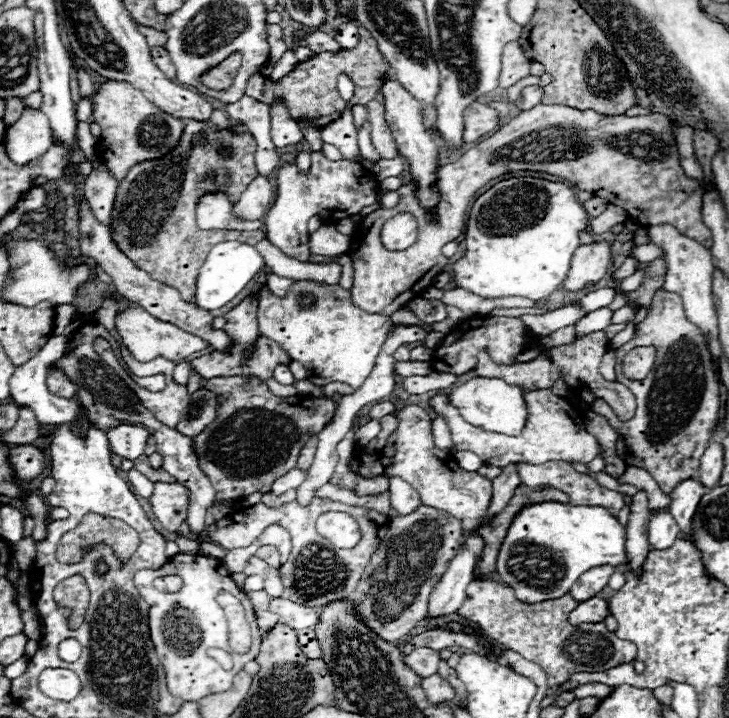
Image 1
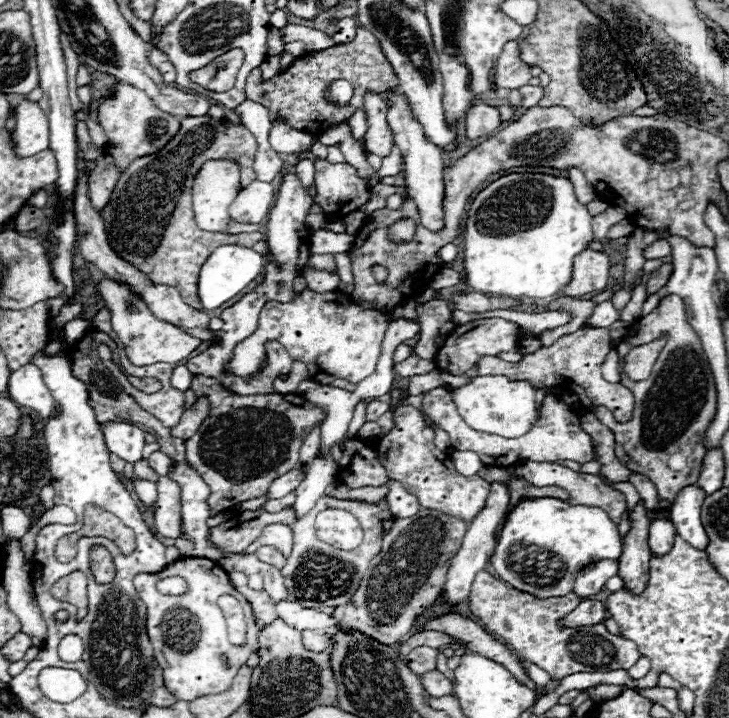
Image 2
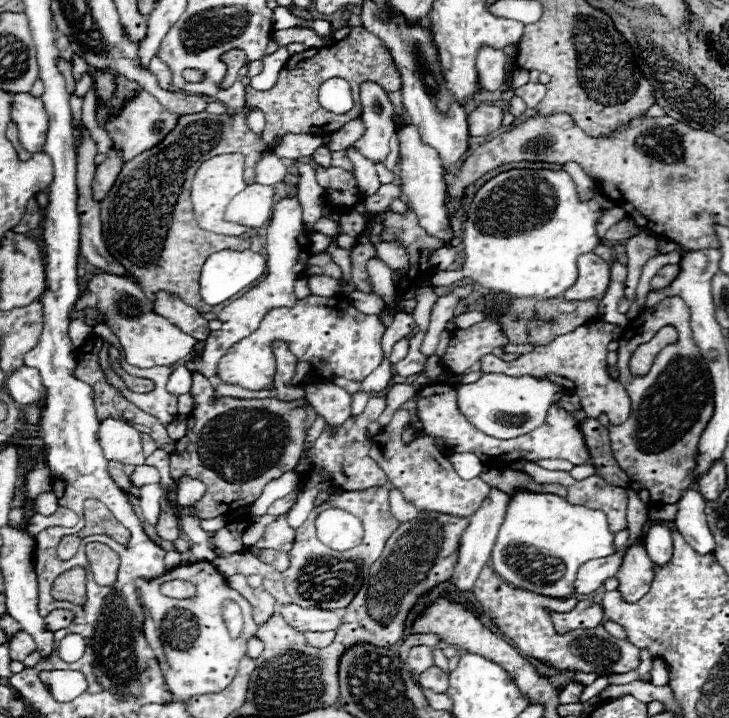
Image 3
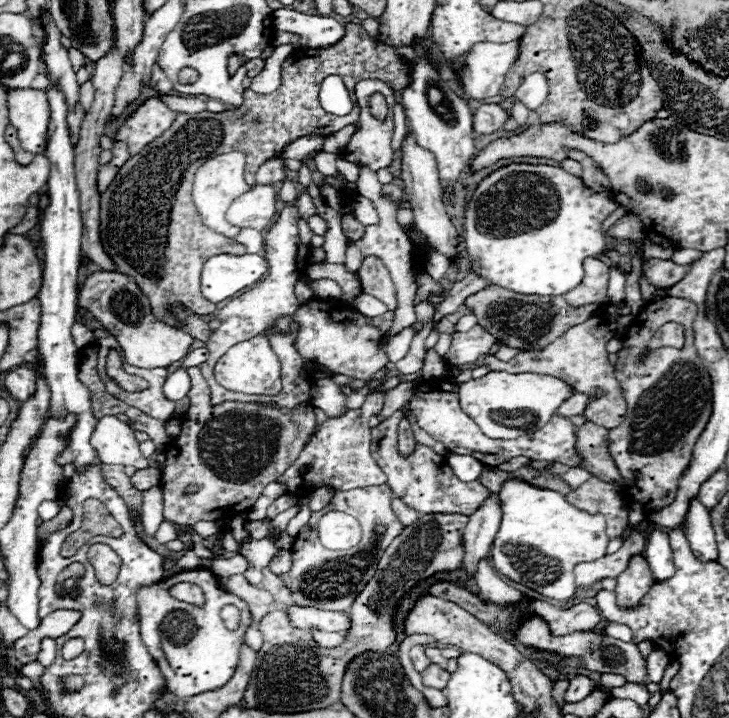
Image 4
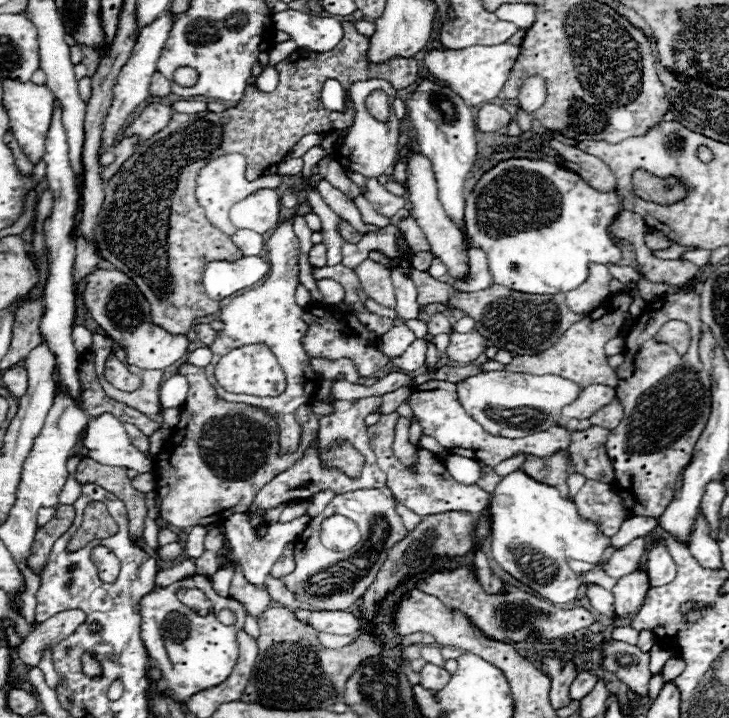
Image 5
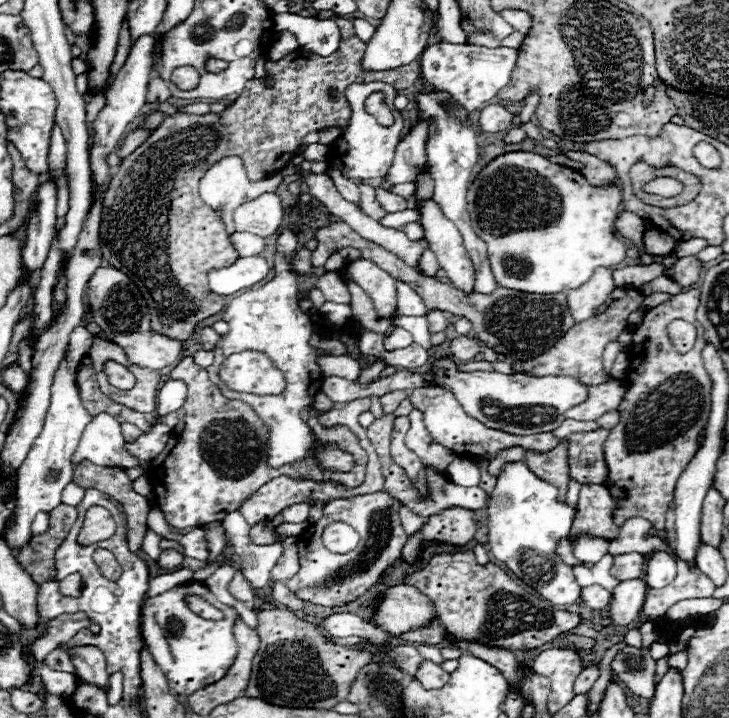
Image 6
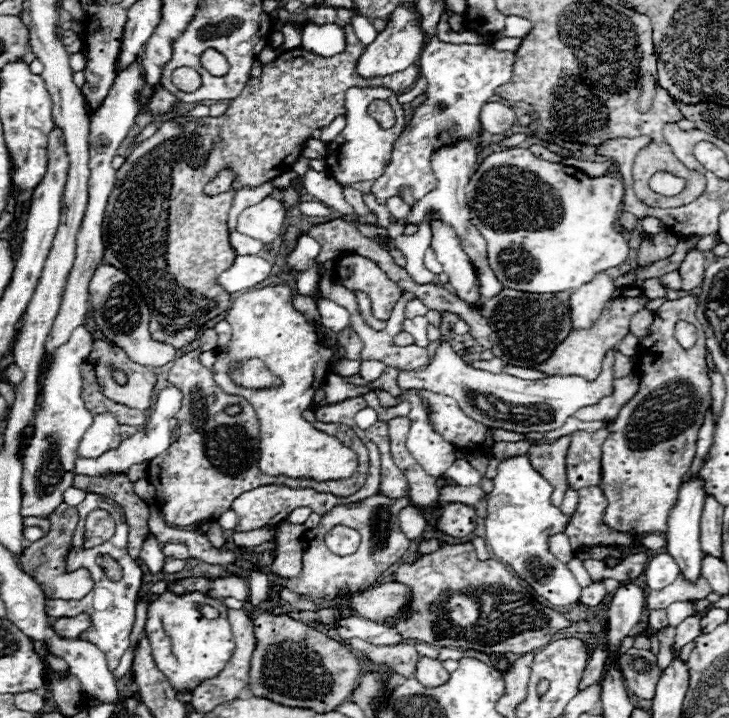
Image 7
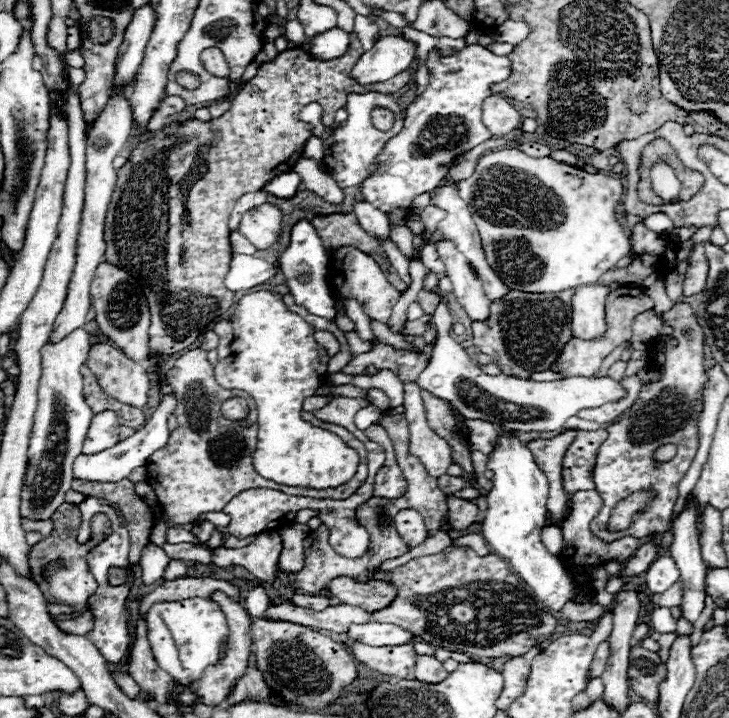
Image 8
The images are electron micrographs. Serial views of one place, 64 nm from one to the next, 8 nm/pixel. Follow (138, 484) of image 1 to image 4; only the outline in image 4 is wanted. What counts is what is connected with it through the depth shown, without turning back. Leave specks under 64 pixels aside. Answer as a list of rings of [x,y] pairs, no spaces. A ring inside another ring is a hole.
[[[152,486],[152,488],[144,490],[142,494],[144,494],[144,498],[142,498],[142,524],[144,524],[144,530],[154,536],[160,522],[164,520],[164,516],[162,516],[162,492],[158,486]]]

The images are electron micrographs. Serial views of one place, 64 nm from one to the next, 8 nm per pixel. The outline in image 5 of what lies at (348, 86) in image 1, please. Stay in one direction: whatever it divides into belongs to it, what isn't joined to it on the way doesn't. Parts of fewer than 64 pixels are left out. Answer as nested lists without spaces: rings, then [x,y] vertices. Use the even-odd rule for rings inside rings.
[[[326,80],[324,90],[322,90],[322,104],[328,110],[344,112],[346,110],[346,98],[348,98],[348,94],[338,80]]]

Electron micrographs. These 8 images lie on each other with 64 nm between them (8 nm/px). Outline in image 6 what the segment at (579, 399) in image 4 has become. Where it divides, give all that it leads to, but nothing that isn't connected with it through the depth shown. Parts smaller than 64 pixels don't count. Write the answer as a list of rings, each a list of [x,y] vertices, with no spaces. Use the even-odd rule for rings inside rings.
[[[614,380],[614,382],[606,382],[606,384],[598,384],[598,386],[588,386],[588,398],[582,404],[570,408],[566,412],[566,418],[596,420],[604,412],[618,408],[624,398],[624,392],[626,392],[626,384],[622,380]]]

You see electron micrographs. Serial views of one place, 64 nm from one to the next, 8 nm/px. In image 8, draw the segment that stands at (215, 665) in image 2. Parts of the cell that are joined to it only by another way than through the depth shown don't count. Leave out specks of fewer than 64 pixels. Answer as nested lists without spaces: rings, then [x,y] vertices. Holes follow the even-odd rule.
[[[186,598],[176,602],[156,602],[146,616],[146,624],[158,666],[182,686],[194,684],[208,666],[218,664],[226,656],[222,646],[230,634],[228,622],[222,608],[212,600]]]

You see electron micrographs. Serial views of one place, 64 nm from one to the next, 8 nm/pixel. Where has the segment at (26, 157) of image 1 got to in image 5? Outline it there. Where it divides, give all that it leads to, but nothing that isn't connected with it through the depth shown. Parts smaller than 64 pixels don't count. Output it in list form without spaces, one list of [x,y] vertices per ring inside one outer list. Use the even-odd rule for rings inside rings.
[[[4,80],[2,84],[4,84],[4,108],[10,118],[10,130],[14,132],[14,138],[24,150],[24,154],[32,162],[38,162],[44,156],[44,142],[52,120],[54,94],[46,86],[38,86],[32,82],[20,84],[18,80]]]

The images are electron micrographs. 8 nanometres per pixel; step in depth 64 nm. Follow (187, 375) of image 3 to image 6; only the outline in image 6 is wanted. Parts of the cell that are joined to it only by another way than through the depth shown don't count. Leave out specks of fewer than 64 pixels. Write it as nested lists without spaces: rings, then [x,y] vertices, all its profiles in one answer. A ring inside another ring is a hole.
[[[168,380],[160,388],[158,398],[156,398],[156,402],[158,402],[156,412],[158,412],[158,416],[162,418],[168,412],[176,412],[178,408],[182,408],[184,400],[186,400],[186,384],[182,380]]]

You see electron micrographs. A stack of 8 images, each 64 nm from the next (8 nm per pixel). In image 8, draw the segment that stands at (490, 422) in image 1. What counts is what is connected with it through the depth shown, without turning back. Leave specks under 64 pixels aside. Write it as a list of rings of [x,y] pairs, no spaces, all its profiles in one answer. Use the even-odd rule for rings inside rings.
[[[440,304],[434,312],[432,324],[436,326],[438,338],[428,366],[420,372],[416,384],[422,390],[428,390],[436,398],[450,400],[460,414],[470,420],[484,420],[502,426],[504,430],[514,432],[552,432],[560,430],[570,416],[576,416],[582,408],[598,408],[606,402],[618,400],[624,396],[624,388],[610,376],[602,378],[584,378],[570,376],[552,382],[532,382],[506,374],[490,376],[482,372],[466,354],[466,350],[454,342],[448,332],[452,326],[450,310]],[[330,394],[330,396],[311,396],[310,398],[306,398],[304,400],[303,408],[306,411],[313,411],[324,407],[330,400],[334,398],[334,394]]]

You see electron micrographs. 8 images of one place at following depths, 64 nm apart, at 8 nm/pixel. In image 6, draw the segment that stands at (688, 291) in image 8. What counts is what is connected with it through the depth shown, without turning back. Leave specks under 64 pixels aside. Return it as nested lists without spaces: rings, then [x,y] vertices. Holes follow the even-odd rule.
[[[694,256],[680,258],[678,262],[674,262],[672,268],[664,270],[664,274],[668,274],[682,288],[690,288],[692,284],[696,284],[696,280],[700,278],[700,272],[702,272],[702,264]]]

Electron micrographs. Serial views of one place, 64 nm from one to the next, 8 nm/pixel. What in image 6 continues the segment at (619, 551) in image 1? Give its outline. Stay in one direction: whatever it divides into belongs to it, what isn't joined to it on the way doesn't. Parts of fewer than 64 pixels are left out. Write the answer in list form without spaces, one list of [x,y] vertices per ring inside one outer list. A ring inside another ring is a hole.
[[[522,460],[506,464],[502,474],[498,476],[496,488],[488,498],[488,544],[492,556],[504,564],[508,570],[512,570],[520,580],[524,580],[528,586],[532,586],[542,598],[546,598],[552,604],[574,604],[580,598],[580,586],[572,574],[572,568],[566,566],[560,556],[556,554],[556,546],[562,538],[570,540],[570,528],[574,522],[576,510],[568,506],[566,502],[558,500],[558,490],[552,484],[546,484],[538,476],[534,476]],[[580,536],[572,542],[572,552],[582,562],[598,562],[608,552],[608,540],[594,538],[594,536]]]

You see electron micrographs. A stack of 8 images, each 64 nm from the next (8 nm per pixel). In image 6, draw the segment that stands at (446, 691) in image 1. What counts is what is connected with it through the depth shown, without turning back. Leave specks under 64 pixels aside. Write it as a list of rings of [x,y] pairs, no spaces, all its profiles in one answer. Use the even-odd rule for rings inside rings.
[[[424,660],[416,672],[416,680],[420,680],[426,690],[436,690],[436,688],[442,688],[450,680],[450,674],[444,672],[440,664]]]

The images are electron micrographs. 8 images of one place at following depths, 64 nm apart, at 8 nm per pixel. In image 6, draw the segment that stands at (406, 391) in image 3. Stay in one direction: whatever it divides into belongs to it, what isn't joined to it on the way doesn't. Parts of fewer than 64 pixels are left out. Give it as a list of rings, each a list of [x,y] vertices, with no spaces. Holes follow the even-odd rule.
[[[396,390],[396,392],[390,392],[390,394],[384,394],[384,396],[380,398],[384,412],[386,412],[386,414],[388,414],[388,412],[394,412],[394,410],[398,408],[398,404],[400,404],[404,398],[408,398],[408,392],[402,392],[402,390]]]

